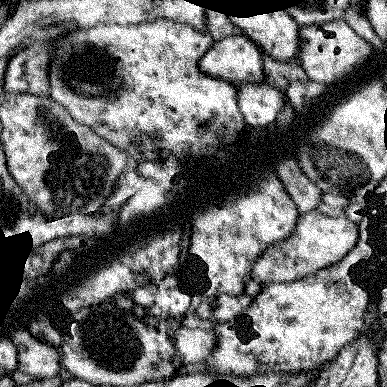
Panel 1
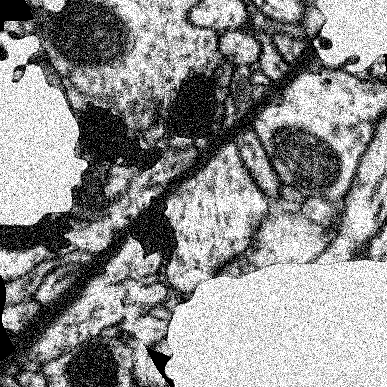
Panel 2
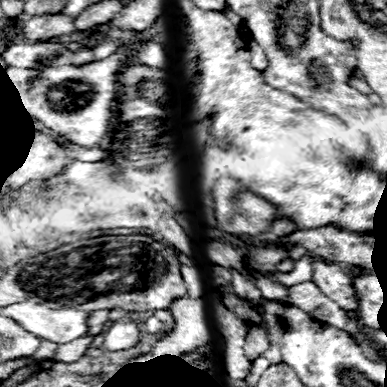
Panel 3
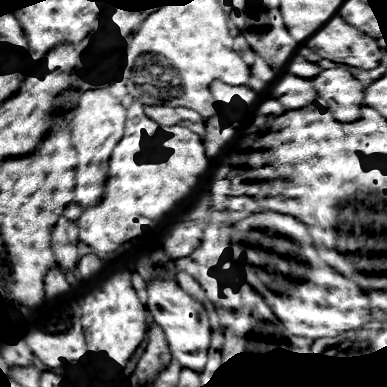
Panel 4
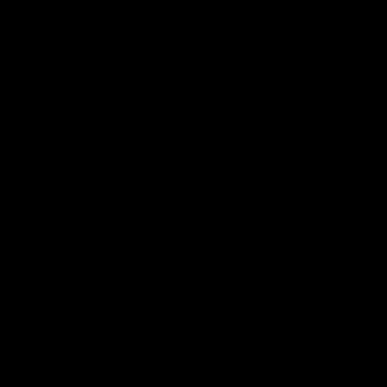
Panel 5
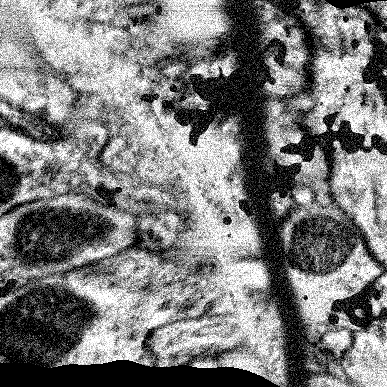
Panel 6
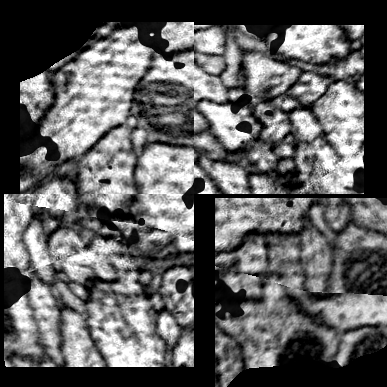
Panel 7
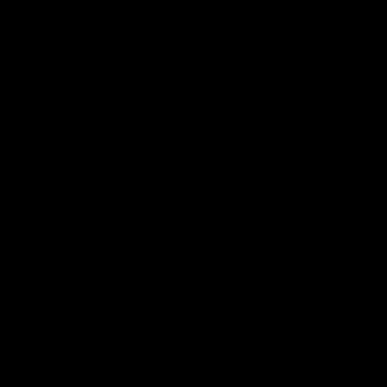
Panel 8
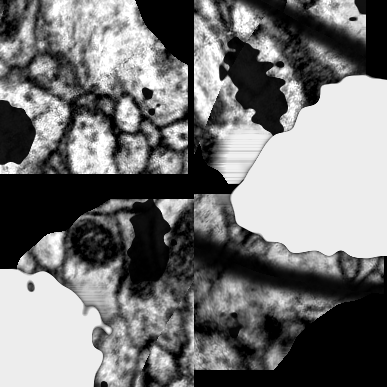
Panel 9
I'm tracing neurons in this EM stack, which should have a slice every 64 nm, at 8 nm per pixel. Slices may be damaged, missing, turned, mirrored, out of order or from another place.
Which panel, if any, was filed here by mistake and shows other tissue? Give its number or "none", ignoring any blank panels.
3

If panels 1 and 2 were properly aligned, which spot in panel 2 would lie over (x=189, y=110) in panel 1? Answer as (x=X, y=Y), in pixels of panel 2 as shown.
(x=185, y=64)

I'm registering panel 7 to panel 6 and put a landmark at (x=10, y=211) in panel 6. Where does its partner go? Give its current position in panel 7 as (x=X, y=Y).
(x=316, y=317)

